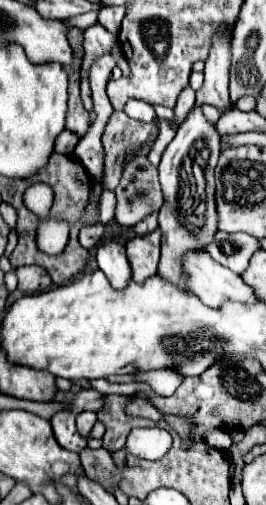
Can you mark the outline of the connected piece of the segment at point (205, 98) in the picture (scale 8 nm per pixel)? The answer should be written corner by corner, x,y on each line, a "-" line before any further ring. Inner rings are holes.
217,34
215,46
211,46
211,54
205,60
205,82
197,92
197,104
211,104
219,108
223,114
231,110
229,100
229,64
231,64
231,50
229,50
229,36

